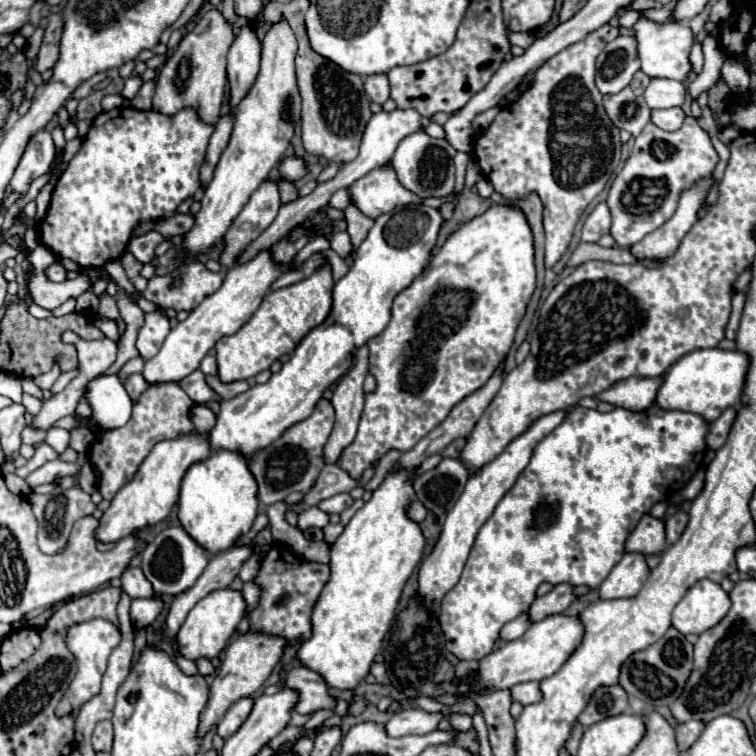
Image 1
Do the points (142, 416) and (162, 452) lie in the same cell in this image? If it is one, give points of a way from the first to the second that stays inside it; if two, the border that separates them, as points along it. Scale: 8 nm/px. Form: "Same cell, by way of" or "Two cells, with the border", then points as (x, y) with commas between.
Two cells, with the border (121, 488), (131, 481), (139, 465), (143, 463), (144, 458), (147, 457), (151, 449), (159, 441), (172, 439), (181, 433), (190, 433), (195, 430)

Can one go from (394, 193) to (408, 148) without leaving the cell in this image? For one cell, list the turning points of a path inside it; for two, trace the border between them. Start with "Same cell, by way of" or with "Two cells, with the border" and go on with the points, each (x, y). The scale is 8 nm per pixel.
Two cells, with the border (391, 167), (395, 170), (399, 183), (405, 189), (415, 193), (416, 196), (422, 198), (445, 198), (451, 195)

